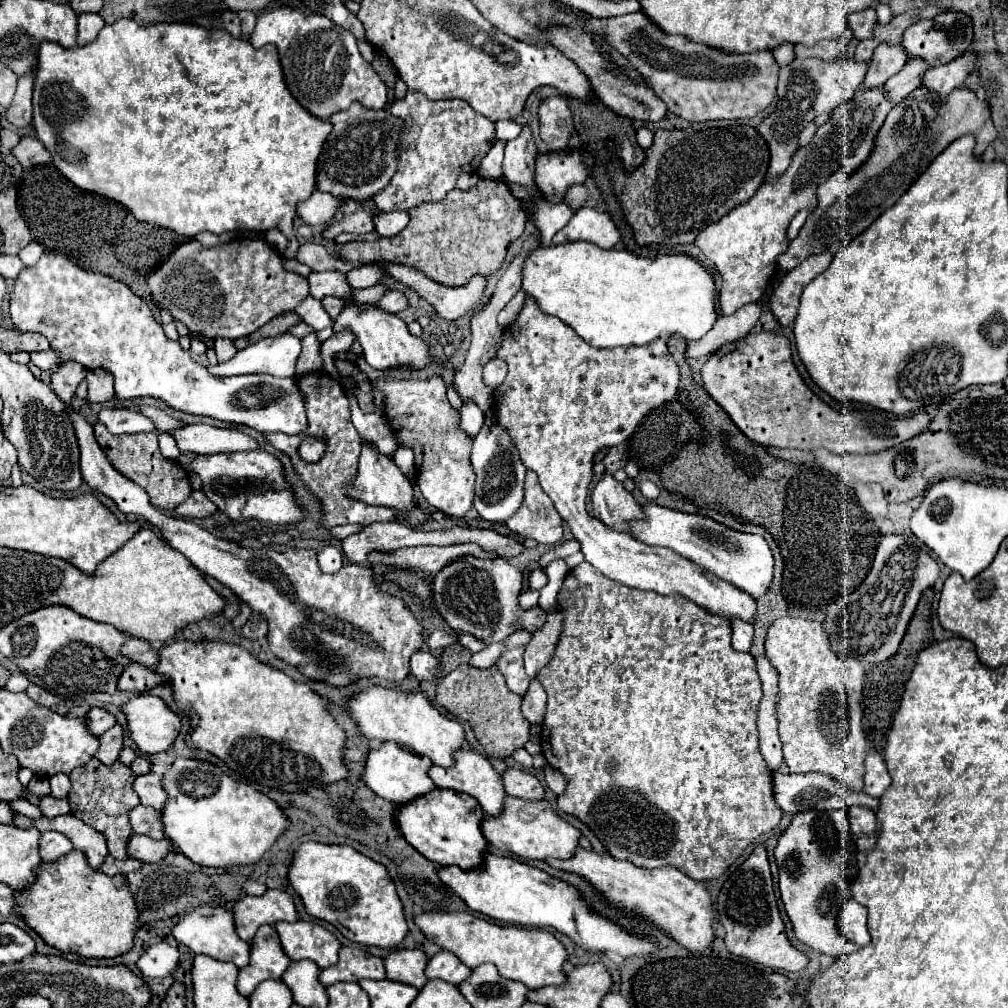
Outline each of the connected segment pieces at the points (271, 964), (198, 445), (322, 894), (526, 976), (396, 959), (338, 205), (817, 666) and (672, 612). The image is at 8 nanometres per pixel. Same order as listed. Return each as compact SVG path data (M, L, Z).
M261 926L251 940L251 962L239 972L237 990L243 996L251 996L257 984L265 980L281 980L291 960L279 944L279 936L273 926Z
M191 424L175 432L177 446L181 452L197 454L235 454L263 450L251 436L241 430L215 428L209 424Z
M305 842L297 848L289 880L297 894L303 898L305 910L319 920L329 922L329 908L335 912L337 930L351 942L363 946L397 948L401 940L409 934L405 912L397 896L397 888L389 878L383 864L363 856L351 846Z
M469 912L421 914L419 918L415 918L415 924L423 930L427 938L431 938L443 950L453 952L469 968L491 962L497 966L503 978L521 982L529 990L539 990L543 986L561 986L563 982L567 982L567 974L563 972L567 952L563 944L545 930L521 926L497 926Z
M417 948L415 950L395 950L385 958L387 978L421 990L427 984L427 978L425 978L427 960L429 958L425 956L425 952Z
M315 190L315 196L311 196L303 206L299 206L299 216L311 224L311 226L327 226L339 210L347 204L345 196L333 196L321 190Z
M793 616L779 618L769 626L765 652L771 666L779 674L777 720L779 738L783 742L783 760L789 766L789 772L823 772L839 780L843 786L847 786L847 790L859 792L863 788L863 758L867 752L867 738L861 726L861 690L865 676L861 662L853 658L841 658L831 648L831 640L821 622Z
M583 562L577 568L569 570L557 596L557 608L559 612L563 612L559 642L555 644L555 654L551 662L537 672L537 680L547 692L547 708L541 732L543 756L569 780L567 790L557 798L559 810L583 820L599 836L613 858L629 860L635 866L643 868L675 866L693 880L713 880L721 876L727 866L735 858L739 858L741 852L755 838L773 830L783 816L773 798L771 770L767 770L767 764L759 754L755 722L761 698L761 682L755 670L755 658L747 652L735 652L731 648L731 624L727 620L707 614L681 594L663 596L611 582L589 562Z

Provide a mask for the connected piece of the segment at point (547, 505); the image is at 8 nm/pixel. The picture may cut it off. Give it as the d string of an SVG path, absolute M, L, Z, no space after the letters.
M532 470L526 472L523 506L507 520L507 526L511 532L541 544L557 544L563 536L563 520L551 498L541 490L537 474Z

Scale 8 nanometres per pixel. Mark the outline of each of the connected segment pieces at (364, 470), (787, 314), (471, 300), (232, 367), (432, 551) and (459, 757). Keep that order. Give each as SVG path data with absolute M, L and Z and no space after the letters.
M363 442L363 452L361 452L361 460L359 460L359 474L355 478L355 486L347 492L353 498L359 498L367 504L377 504L377 506L391 506L397 510L397 514L407 514L407 520L411 524L421 524L425 522L427 514L423 514L415 502L413 502L413 488L409 484L409 480L405 478L405 474L395 466L393 458L381 454L381 452L373 452L375 446L371 442Z
M825 250L821 254L811 254L809 258L805 258L795 270L787 272L787 276L783 278L783 282L775 288L773 296L771 296L771 310L775 314L775 318L787 326L791 324L791 320L797 314L797 306L799 306L799 296L803 292L803 288L823 270L829 268L833 260L831 250Z
M381 264L381 266L395 280L411 286L419 296L423 296L445 320L457 320L467 312L477 310L487 286L487 278L479 274L473 276L461 288L449 288L449 286L439 286L437 282L431 282L427 276L419 274L419 270L411 270L407 266L399 266L399 264Z
M289 332L263 338L257 344L239 350L229 362L207 366L213 376L239 376L239 374L271 374L277 378L293 376L295 360L301 354L301 340Z
M463 544L463 546L417 546L417 548L397 548L393 552L371 552L367 556L369 564L387 564L397 568L407 568L413 572L425 572L425 574L437 574L447 562L473 554L479 558L495 556L495 552L485 552L483 548L475 544Z
M459 750L459 754L455 754L455 766L451 770L443 770L441 766L433 766L431 768L431 780L435 782L437 788L443 788L443 790L455 790L455 792L463 792L463 794L469 794L473 796L483 812L487 816L499 816L503 814L503 806L505 806L505 788L503 788L503 780L501 780L501 774L491 766L491 762L481 756L479 752L475 750Z

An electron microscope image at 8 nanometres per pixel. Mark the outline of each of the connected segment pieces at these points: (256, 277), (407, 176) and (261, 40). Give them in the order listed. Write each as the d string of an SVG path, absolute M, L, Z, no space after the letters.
M239 238L215 248L203 248L197 240L191 240L183 244L155 274L149 278L151 296L153 302L161 308L167 308L173 318L181 320L191 334L207 336L207 338L243 338L259 330L263 324L267 324L271 318L275 318L281 312L295 310L307 296L309 296L309 284L307 278L285 272L281 266L281 254L267 244L265 240L247 240Z
M407 92L405 100L393 102L389 112L403 118L403 136L399 150L399 170L389 186L373 196L381 212L407 212L423 202L439 202L461 174L475 174L481 160L495 144L495 124L477 114L463 100L431 102L423 94Z
M291 8L269 10L257 18L249 40L255 48L265 44L277 46L291 94L317 118L327 120L331 114L347 110L351 102L361 102L375 110L387 104L387 88L373 66L359 54L357 38L321 14L303 16Z

